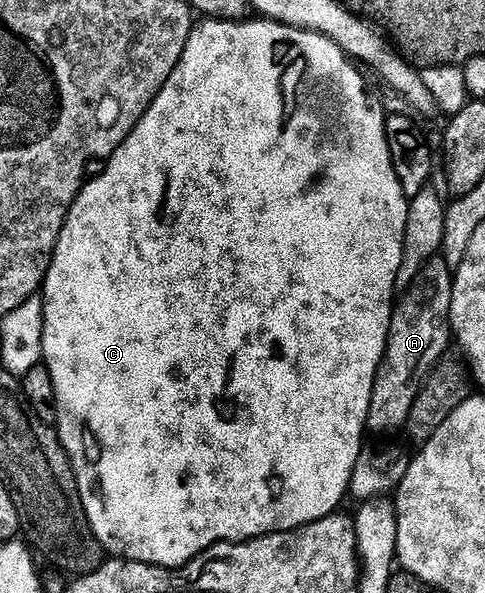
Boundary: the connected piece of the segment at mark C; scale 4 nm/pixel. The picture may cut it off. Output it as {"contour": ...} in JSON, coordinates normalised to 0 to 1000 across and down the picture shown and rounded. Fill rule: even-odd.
{"contour":[[[423,32],[423,34],[416,34],[416,35],[414,35],[414,37],[412,37],[412,40],[408,40],[408,42],[406,42],[406,44],[404,44],[404,47],[400,47],[400,51],[398,51],[398,57],[396,57],[396,59],[392,59],[392,62],[390,62],[390,64],[388,64],[388,66],[386,66],[386,79],[384,79],[384,81],[381,81],[381,84],[379,84],[379,86],[377,86],[377,99],[369,99],[369,113],[361,113],[361,120],[353,120],[353,133],[344,133],[344,140],[342,140],[342,142],[340,142],[340,145],[338,145],[338,147],[336,147],[336,153],[328,153],[328,160],[326,160],[326,162],[324,162],[324,164],[322,164],[322,165],[320,165],[320,169],[315,169],[315,172],[313,172],[313,174],[311,174],[311,180],[309,180],[309,182],[307,182],[307,185],[303,185],[303,187],[301,187],[301,189],[299,189],[299,192],[297,192],[297,194],[295,194],[295,201],[293,201],[293,202],[291,202],[291,204],[289,204],[289,207],[287,207],[287,209],[285,209],[285,211],[280,211],[280,212],[278,212],[278,214],[276,214],[276,218],[274,218],[274,219],[272,219],[272,221],[270,221],[270,228],[268,228],[268,229],[266,229],[266,231],[264,231],[264,234],[260,234],[260,236],[258,236],[258,238],[256,238],[256,239],[254,239],[254,243],[249,243],[249,246],[245,246],[245,248],[243,248],[243,251],[241,251],[241,253],[237,253],[237,255],[235,255],[235,258],[233,258],[233,261],[231,261],[231,265],[227,265],[227,266],[223,266],[223,270],[219,270],[219,272],[216,272],[216,273],[214,273],[214,278],[212,278],[212,283],[216,283],[216,287],[212,287],[212,288],[210,288],[210,292],[208,292],[208,293],[204,293],[204,295],[202,295],[202,298],[200,298],[200,300],[196,300],[196,302],[194,302],[194,305],[192,305],[192,307],[188,307],[188,309],[186,309],[186,312],[184,312],[184,307],[181,307],[181,310],[177,310],[177,312],[175,312],[175,314],[173,314],[173,317],[169,317],[169,320],[167,320],[167,324],[165,324],[165,325],[161,325],[161,329],[159,329],[159,337],[157,337],[157,339],[153,339],[153,342],[151,342],[151,347],[148,347],[148,349],[146,349],[146,356],[144,356],[144,358],[142,358],[142,366],[140,366],[140,369],[138,369],[138,371],[136,371],[136,373],[134,373],[134,381],[132,381],[132,383],[130,383],[130,390],[128,390],[128,391],[126,391],[126,395],[124,395],[124,396],[122,396],[122,410],[120,410],[120,411],[118,411],[118,415],[115,415],[115,417],[113,417],[113,423],[111,423],[111,425],[109,425],[109,442],[105,442],[105,444],[103,444],[103,445],[101,445],[101,455],[99,455],[99,457],[97,457],[97,464],[95,464],[95,465],[93,465],[93,479],[91,479],[91,482],[89,482],[89,526],[91,526],[91,531],[93,531],[93,536],[91,536],[91,538],[89,538],[89,592],[87,592],[87,594],[85,594],[85,599],[87,599],[87,604],[89,604],[89,614],[91,614],[91,617],[93,617],[93,621],[97,621],[97,622],[101,622],[101,624],[103,624],[103,626],[105,626],[105,646],[113,646],[113,673],[115,673],[115,675],[118,675],[118,722],[115,722],[115,727],[118,727],[118,734],[120,734],[120,737],[124,737],[124,740],[126,740],[126,750],[128,750],[128,754],[130,754],[130,755],[132,755],[132,757],[134,757],[134,759],[136,759],[136,761],[138,761],[138,767],[140,767],[140,769],[142,769],[142,779],[144,779],[144,781],[148,781],[148,782],[151,782],[151,793],[153,793],[153,794],[155,794],[155,808],[157,808],[157,809],[159,809],[159,820],[161,820],[161,821],[163,821],[163,835],[165,835],[165,836],[167,836],[167,840],[169,840],[169,841],[171,841],[171,855],[173,855],[173,857],[175,857],[175,867],[177,867],[177,868],[179,868],[179,875],[181,875],[181,877],[184,877],[184,885],[186,885],[186,887],[188,887],[188,889],[190,889],[190,892],[192,892],[192,901],[194,901],[194,902],[198,902],[198,904],[200,904],[200,914],[204,914],[204,917],[208,917],[208,919],[210,919],[210,922],[212,922],[212,924],[214,924],[214,927],[216,927],[216,931],[219,931],[219,934],[225,934],[225,936],[231,936],[231,938],[233,938],[233,939],[235,939],[235,941],[241,941],[241,943],[256,943],[256,944],[260,944],[260,946],[285,946],[285,948],[287,948],[287,949],[291,949],[291,951],[295,951],[295,953],[315,953],[315,954],[322,954],[322,956],[324,956],[324,958],[326,958],[326,960],[353,960],[353,961],[359,961],[359,963],[363,963],[363,961],[367,961],[367,960],[371,960],[371,958],[373,958],[373,954],[375,954],[375,953],[386,953],[386,951],[390,951],[390,948],[394,948],[394,946],[404,946],[404,943],[406,943],[406,939],[408,939],[408,936],[412,936],[412,934],[414,934],[414,933],[425,933],[425,931],[427,931],[427,929],[429,929],[429,926],[433,926],[433,924],[435,924],[435,921],[439,921],[439,919],[452,919],[452,917],[458,917],[458,916],[487,916],[487,914],[491,914],[491,912],[518,912],[518,911],[522,911],[522,907],[526,907],[526,906],[546,906],[546,904],[548,904],[548,902],[553,902],[553,901],[555,901],[555,899],[598,899],[598,897],[600,897],[600,895],[602,895],[602,894],[604,894],[604,892],[623,892],[623,890],[625,890],[625,887],[627,887],[627,885],[639,885],[639,884],[641,884],[641,882],[649,882],[649,880],[652,880],[652,879],[656,879],[656,877],[658,877],[658,875],[666,875],[666,874],[668,874],[668,872],[680,872],[680,868],[685,868],[685,867],[687,867],[687,865],[693,865],[693,863],[697,863],[697,860],[701,860],[701,858],[703,858],[703,857],[705,857],[705,853],[703,853],[703,843],[707,843],[707,841],[711,841],[711,843],[713,843],[713,838],[715,838],[715,833],[718,833],[718,831],[720,831],[720,811],[722,811],[722,809],[724,809],[724,808],[726,808],[726,801],[728,801],[728,793],[730,793],[730,791],[732,791],[732,788],[734,788],[734,781],[736,781],[736,777],[742,777],[742,776],[746,776],[746,771],[748,771],[748,764],[744,764],[744,742],[748,742],[748,740],[751,740],[751,742],[755,742],[755,737],[757,737],[757,725],[755,725],[755,722],[753,722],[753,708],[755,708],[755,707],[757,707],[757,693],[759,693],[759,691],[761,691],[761,688],[763,688],[763,686],[765,686],[765,659],[767,659],[767,658],[769,658],[769,648],[771,648],[771,646],[773,646],[773,632],[775,632],[775,631],[777,631],[777,627],[779,627],[779,626],[781,626],[781,619],[784,619],[784,617],[786,617],[786,607],[790,607],[790,605],[792,605],[792,602],[794,602],[794,582],[796,582],[796,578],[798,578],[798,577],[800,577],[800,575],[802,575],[802,550],[804,550],[804,548],[808,548],[808,545],[810,545],[810,531],[812,531],[812,526],[814,526],[814,508],[812,508],[812,514],[810,514],[810,486],[814,486],[814,484],[816,484],[816,481],[819,481],[819,467],[821,467],[821,469],[825,469],[825,467],[827,467],[827,465],[829,465],[829,457],[827,457],[827,445],[829,445],[829,444],[831,444],[831,403],[833,403],[833,401],[835,401],[835,384],[837,384],[837,383],[839,383],[839,363],[841,363],[841,361],[843,361],[843,342],[845,342],[845,334],[839,334],[839,332],[835,332],[835,331],[833,331],[833,329],[831,329],[831,315],[823,315],[823,302],[821,302],[821,300],[819,300],[819,297],[816,297],[816,295],[814,295],[814,282],[812,282],[812,280],[810,280],[810,277],[808,277],[808,275],[806,275],[806,255],[804,255],[804,253],[802,253],[802,250],[800,250],[800,248],[798,248],[798,228],[796,228],[796,226],[794,226],[794,207],[796,207],[796,202],[798,202],[798,191],[792,191],[792,187],[790,187],[790,185],[786,185],[786,184],[784,184],[784,180],[781,180],[781,179],[777,179],[777,177],[769,177],[769,170],[767,170],[767,167],[765,167],[765,165],[761,165],[761,164],[759,164],[759,160],[757,160],[757,159],[753,159],[753,137],[751,137],[751,133],[748,133],[748,132],[744,132],[744,123],[742,123],[742,120],[744,120],[744,121],[746,121],[746,118],[744,118],[744,116],[742,116],[742,115],[738,115],[738,111],[736,111],[736,110],[734,110],[734,108],[730,108],[730,105],[728,105],[728,103],[726,103],[726,101],[722,101],[722,98],[718,98],[718,96],[713,96],[713,93],[711,93],[711,88],[707,88],[707,84],[703,84],[703,83],[701,83],[701,81],[699,81],[699,78],[695,78],[695,74],[691,74],[691,73],[689,73],[689,71],[687,71],[687,69],[685,69],[685,67],[682,67],[682,66],[674,66],[674,64],[672,64],[672,62],[668,62],[668,61],[666,61],[666,57],[664,57],[664,56],[641,56],[641,54],[637,54],[637,51],[633,51],[633,49],[612,49],[612,47],[608,47],[608,46],[606,46],[606,42],[581,42],[581,40],[579,40],[579,37],[577,37],[577,35],[557,35],[557,34],[553,34],[553,32],[528,32],[528,34],[530,34],[530,35],[513,35],[513,34],[515,34],[515,32],[499,32],[499,34],[495,34],[495,35],[441,35],[441,34],[437,34],[437,32]]]}

